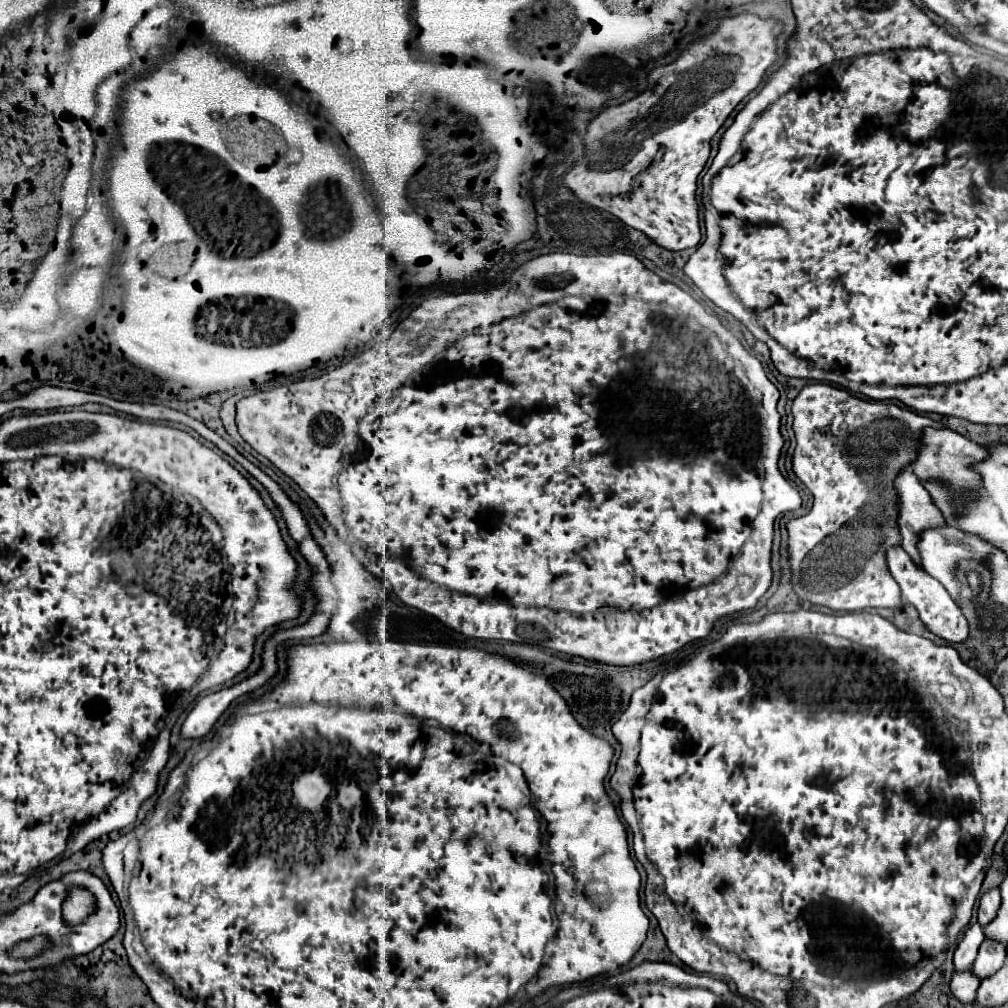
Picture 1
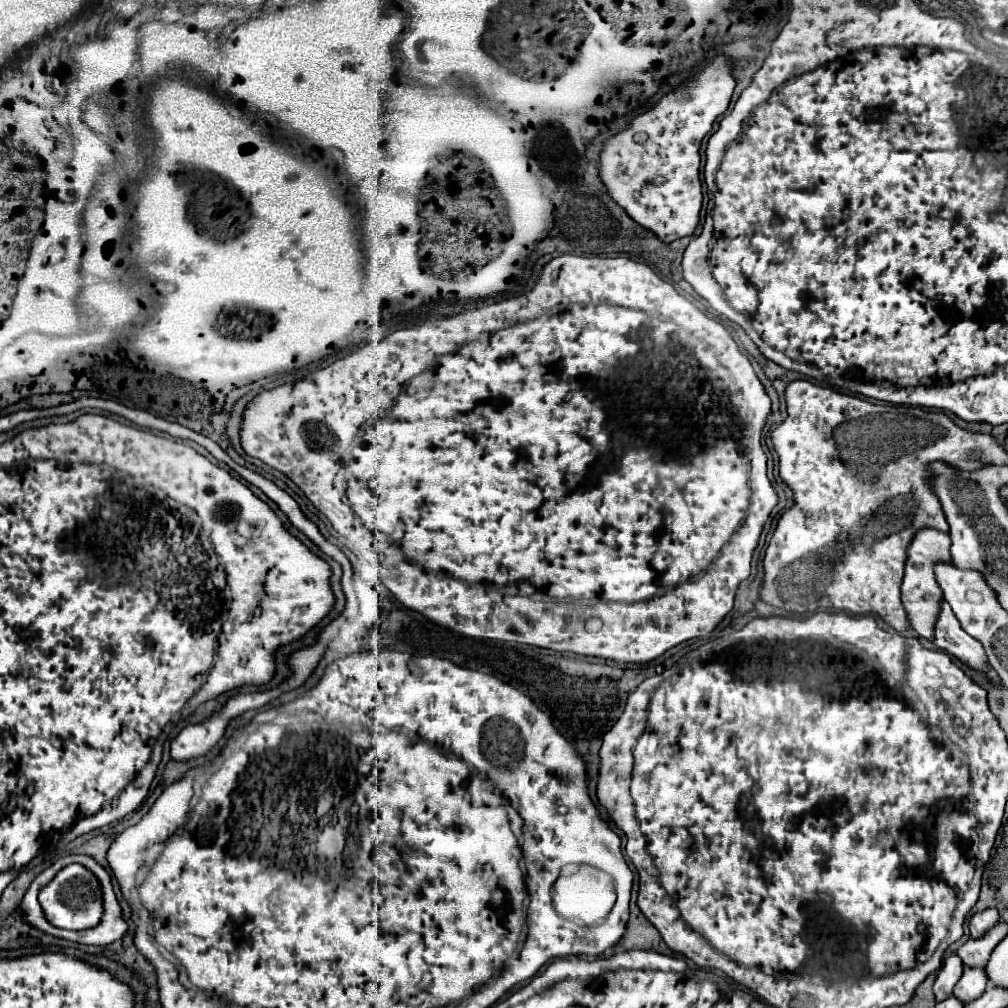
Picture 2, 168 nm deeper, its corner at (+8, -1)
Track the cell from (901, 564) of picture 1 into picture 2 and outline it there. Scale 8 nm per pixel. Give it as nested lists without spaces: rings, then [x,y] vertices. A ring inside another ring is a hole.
[[[943,601],[941,605],[941,611],[939,611],[939,617],[937,617],[937,625],[935,625],[935,639],[933,643],[951,653],[953,657],[957,657],[959,661],[963,661],[967,667],[975,669],[977,673],[985,675],[995,687],[1001,685],[1001,679],[999,675],[995,673],[995,669],[987,663],[987,655],[985,655],[985,649],[981,643],[977,643],[971,635],[967,635],[959,621],[955,619],[951,607]]]

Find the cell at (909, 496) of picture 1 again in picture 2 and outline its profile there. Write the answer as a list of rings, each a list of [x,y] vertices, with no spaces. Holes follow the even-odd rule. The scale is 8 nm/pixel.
[[[921,529],[911,541],[909,551],[907,551],[905,577],[901,585],[901,601],[903,601],[903,607],[907,609],[911,627],[917,631],[917,635],[929,641],[933,641],[933,627],[935,627],[935,619],[937,619],[937,613],[943,601],[941,587],[937,585],[937,579],[933,573],[933,565],[937,565],[939,559],[953,563],[951,553],[949,553],[949,535],[943,531],[935,531],[935,529]]]

